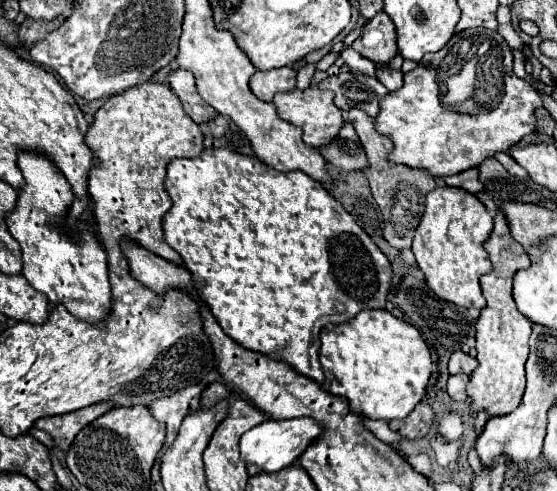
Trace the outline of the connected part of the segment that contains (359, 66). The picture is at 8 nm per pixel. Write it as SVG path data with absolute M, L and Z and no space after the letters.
M347 46L347 48L341 52L341 58L343 58L343 60L345 60L345 64L349 66L349 70L351 70L351 72L355 72L355 74L377 76L377 74L375 74L375 72L377 72L375 62L367 62L363 56L359 56L359 54L355 52L355 48Z

